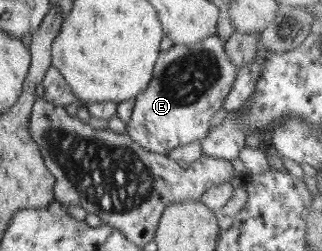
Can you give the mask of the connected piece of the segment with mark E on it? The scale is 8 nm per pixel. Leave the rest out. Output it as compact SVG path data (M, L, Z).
M217 34L209 35L199 43L174 44L167 51L160 51L147 89L136 97L133 114L127 123L126 134L143 149L158 154L168 154L177 146L203 140L211 130L213 114L222 109L223 102L231 93L231 86L235 82L237 73L237 67L229 61L225 53L225 42Z

